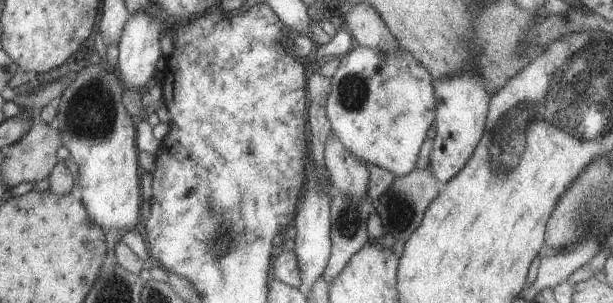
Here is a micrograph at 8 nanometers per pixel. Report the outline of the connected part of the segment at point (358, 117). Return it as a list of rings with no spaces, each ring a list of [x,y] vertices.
[[[358,44],[340,58],[325,105],[331,129],[359,160],[383,167],[395,176],[410,173],[436,119],[431,73],[404,48],[391,54]]]

